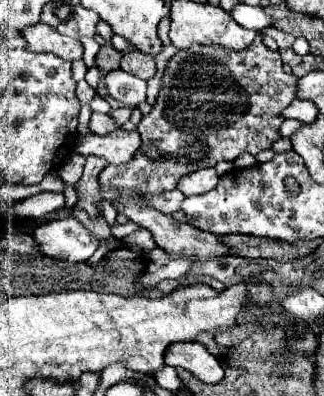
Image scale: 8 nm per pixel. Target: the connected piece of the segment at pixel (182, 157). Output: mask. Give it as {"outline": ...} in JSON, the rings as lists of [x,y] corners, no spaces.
{"outline":[[[259,33],[252,46],[240,52],[216,46],[192,46],[186,50],[178,50],[168,60],[156,104],[152,106],[152,112],[146,114],[138,124],[138,132],[142,134],[144,146],[150,146],[150,158],[140,148],[130,162],[120,166],[108,164],[100,172],[102,196],[106,200],[114,196],[114,192],[110,192],[114,188],[118,192],[122,190],[124,194],[140,190],[150,194],[162,194],[166,190],[174,190],[184,174],[202,168],[212,168],[218,162],[232,162],[242,152],[250,152],[256,156],[260,150],[272,148],[272,144],[280,138],[280,126],[284,122],[280,112],[288,108],[290,102],[296,98],[298,78],[282,70],[280,54],[266,48],[262,37],[263,34]]]}

